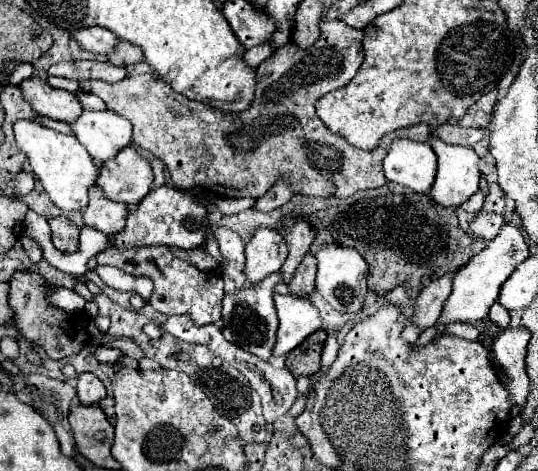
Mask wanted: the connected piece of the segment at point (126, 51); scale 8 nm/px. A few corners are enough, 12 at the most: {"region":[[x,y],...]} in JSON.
{"region":[[126,40],[108,54],[114,66],[140,64],[142,50]]}

